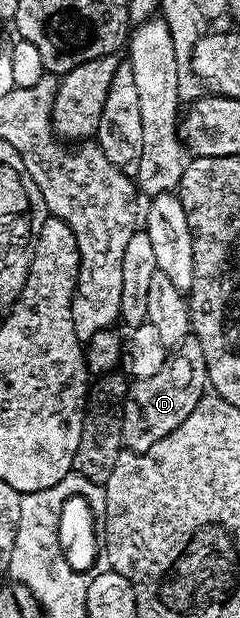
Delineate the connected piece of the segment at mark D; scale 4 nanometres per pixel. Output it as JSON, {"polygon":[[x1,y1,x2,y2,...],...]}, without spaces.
{"polygon":[[195,337,183,339,178,346,171,348,166,362,154,377,132,379,128,384,128,392,124,395,120,424,122,425,122,444,130,451,145,451,166,437,166,433,174,433,190,413,194,413,194,405,206,393,209,386,206,357,202,353,202,345]]}

